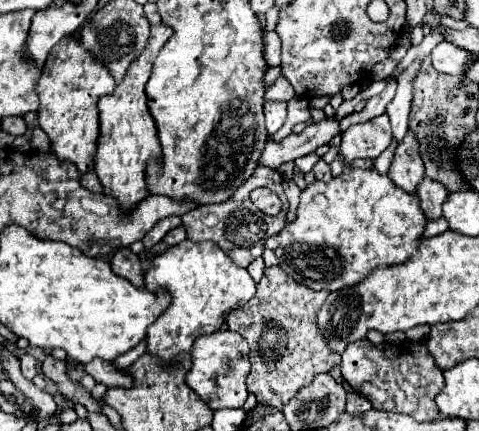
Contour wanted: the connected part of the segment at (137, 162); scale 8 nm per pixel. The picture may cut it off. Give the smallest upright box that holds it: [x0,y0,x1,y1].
[95,25,173,211]

